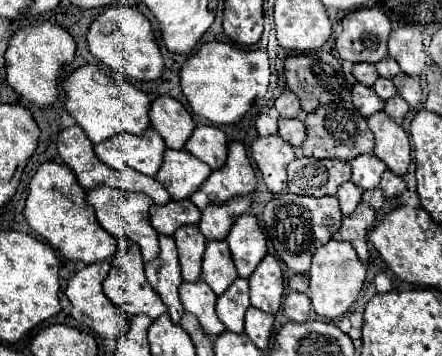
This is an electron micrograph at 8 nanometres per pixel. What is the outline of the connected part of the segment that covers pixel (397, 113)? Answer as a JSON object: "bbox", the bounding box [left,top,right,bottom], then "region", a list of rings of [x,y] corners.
{"bbox":[385,96,409,122],"region":[[[393,96],[391,100],[385,102],[385,112],[387,112],[395,122],[403,122],[405,114],[409,112],[409,104],[407,104],[401,96]]]}

